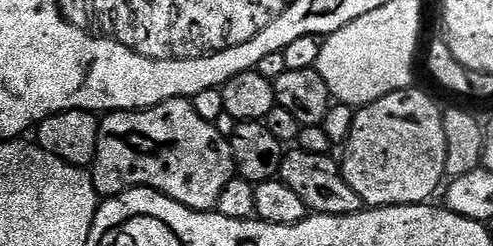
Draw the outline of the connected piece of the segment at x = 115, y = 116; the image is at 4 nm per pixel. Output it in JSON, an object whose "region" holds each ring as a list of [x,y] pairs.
{"region":[[[172,98],[157,106],[150,106],[148,110],[114,110],[106,113],[100,123],[99,144],[91,173],[102,199],[114,198],[116,194],[133,190],[136,186],[146,186],[148,190],[157,190],[187,208],[209,212],[216,207],[219,192],[223,192],[224,186],[235,177],[229,138],[221,135],[214,123],[203,120],[188,98]]]}

